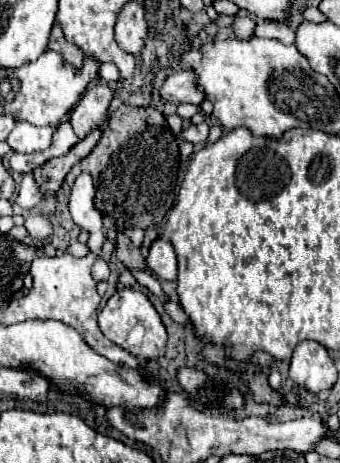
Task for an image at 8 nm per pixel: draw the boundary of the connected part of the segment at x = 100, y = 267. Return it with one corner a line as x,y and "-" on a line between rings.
98,258
96,262
94,262
94,266
92,266
92,276
94,276
94,280
96,282
100,282
100,280
108,280
108,264
102,260
102,258

